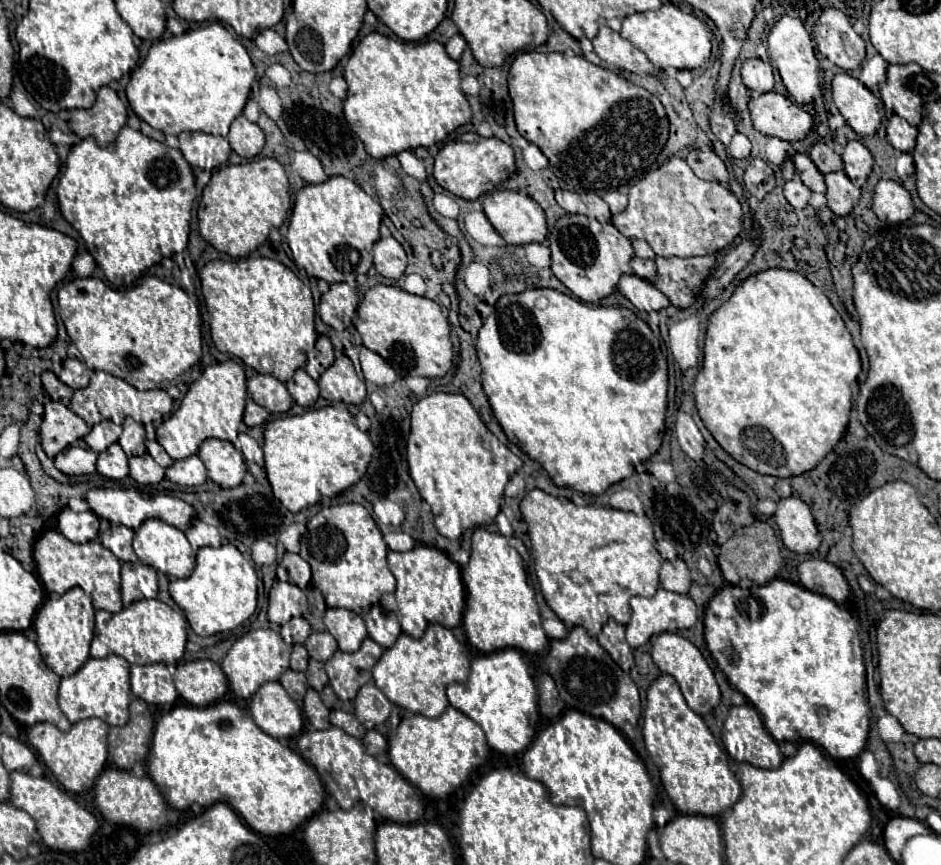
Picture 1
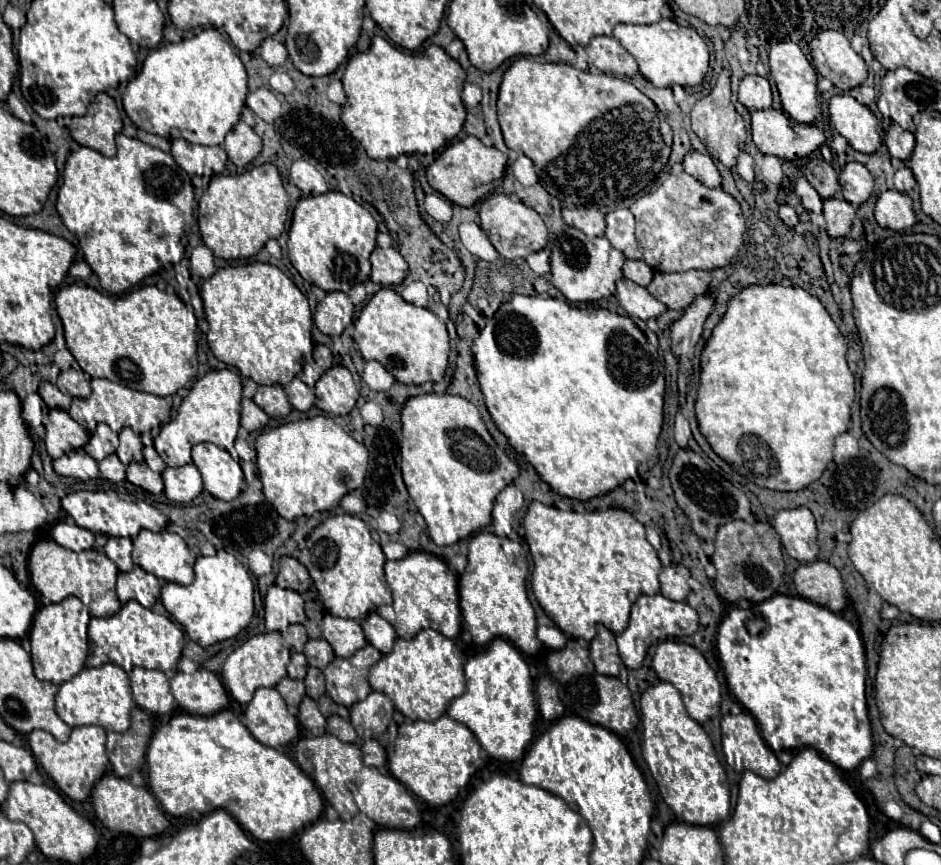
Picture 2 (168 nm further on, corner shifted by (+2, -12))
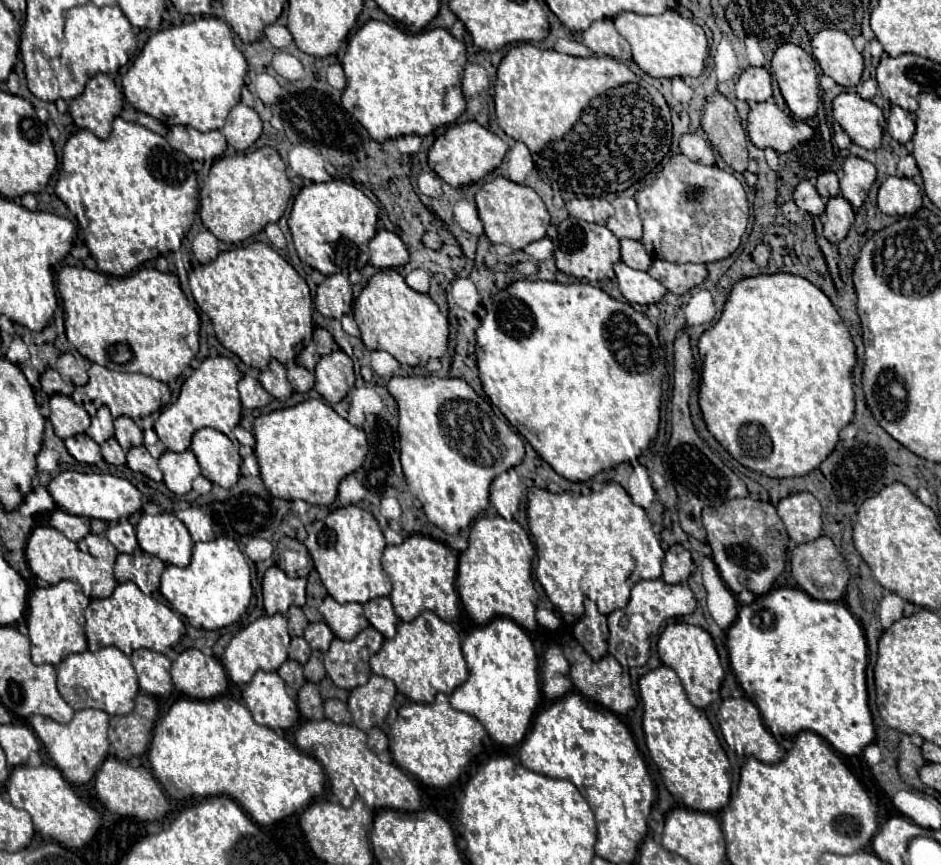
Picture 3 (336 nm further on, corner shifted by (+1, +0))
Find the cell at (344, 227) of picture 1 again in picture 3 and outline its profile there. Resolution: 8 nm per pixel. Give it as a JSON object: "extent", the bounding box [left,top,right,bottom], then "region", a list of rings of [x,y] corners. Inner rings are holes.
{"extent":[288,179,378,276],"region":[[[332,179],[324,184],[308,184],[294,200],[288,226],[296,252],[302,262],[320,270],[324,276],[344,274],[350,268],[362,268],[368,264],[368,242],[376,234],[378,206],[354,184]]]}

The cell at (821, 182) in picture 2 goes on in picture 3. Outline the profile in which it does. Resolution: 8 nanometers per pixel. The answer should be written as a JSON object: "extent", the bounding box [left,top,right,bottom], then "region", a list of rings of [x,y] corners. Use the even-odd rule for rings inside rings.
{"extent":[816,172,840,200],"region":[[[826,172],[826,174],[820,174],[818,176],[818,182],[816,182],[816,190],[818,194],[828,200],[832,196],[838,196],[840,194],[840,188],[838,188],[838,178],[834,172]]]}

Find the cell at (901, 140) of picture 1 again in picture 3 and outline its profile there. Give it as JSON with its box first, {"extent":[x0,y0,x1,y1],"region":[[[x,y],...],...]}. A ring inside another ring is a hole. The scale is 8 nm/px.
{"extent":[888,106,914,144],"region":[[[892,106],[888,116],[888,132],[900,144],[910,142],[914,136],[914,114],[908,110],[902,110],[900,106]]]}

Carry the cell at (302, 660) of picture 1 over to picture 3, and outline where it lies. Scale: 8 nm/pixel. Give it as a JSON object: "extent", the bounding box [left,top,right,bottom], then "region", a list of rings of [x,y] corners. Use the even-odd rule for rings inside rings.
{"extent":[288,636,310,664],"region":[[[292,636],[292,642],[288,646],[288,658],[304,664],[310,658],[310,646],[308,646],[308,642],[304,638]]]}

